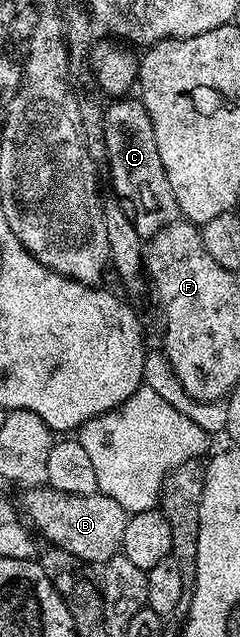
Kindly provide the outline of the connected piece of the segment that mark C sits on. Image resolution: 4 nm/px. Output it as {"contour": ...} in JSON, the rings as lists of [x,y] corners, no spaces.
{"contour":[[[120,96],[109,101],[104,112],[104,124],[108,169],[110,177],[112,176],[116,184],[115,197],[123,203],[124,210],[140,237],[150,240],[157,232],[165,230],[171,222],[181,217],[178,200],[174,200],[174,192],[170,188],[170,180],[166,180],[166,168],[162,168],[162,156],[158,156],[158,140],[154,140],[154,124],[150,124],[150,116],[143,101],[136,99],[135,102],[132,96]]]}

